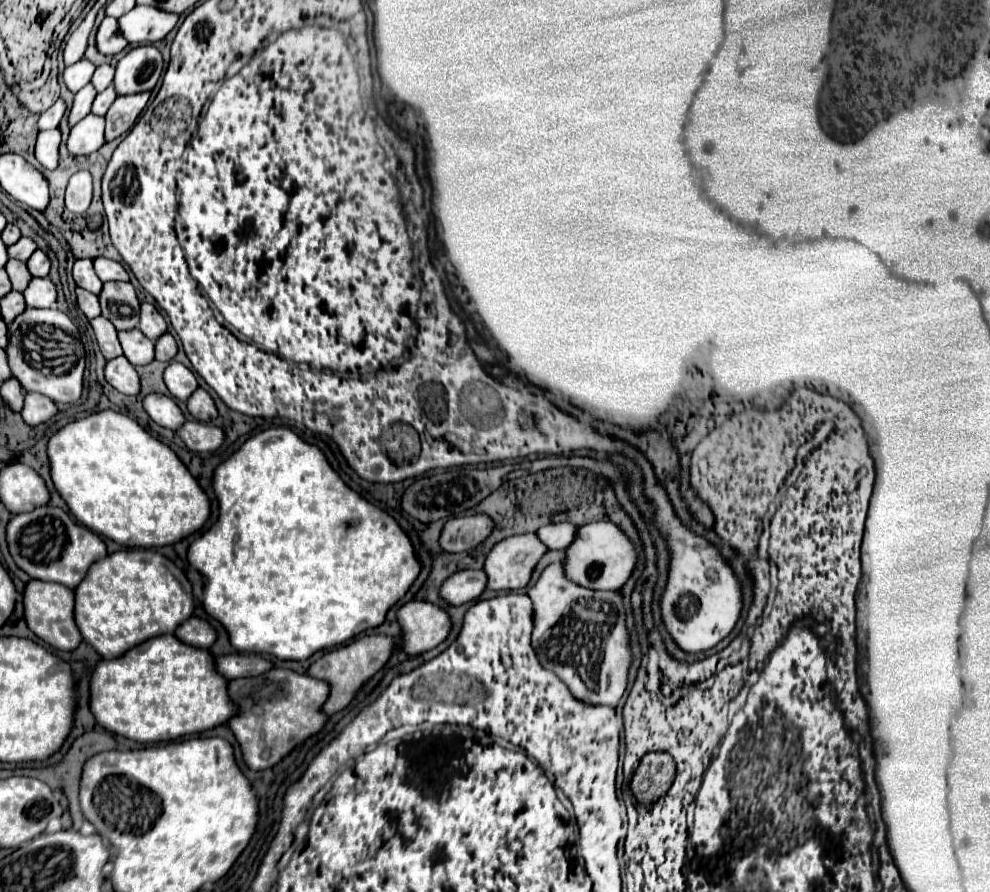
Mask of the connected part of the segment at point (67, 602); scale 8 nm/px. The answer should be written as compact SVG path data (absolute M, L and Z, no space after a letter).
M31 580L25 588L25 620L29 628L49 646L55 650L71 652L79 648L83 642L83 636L75 624L75 588L67 588L63 584L55 582L41 582L41 580Z

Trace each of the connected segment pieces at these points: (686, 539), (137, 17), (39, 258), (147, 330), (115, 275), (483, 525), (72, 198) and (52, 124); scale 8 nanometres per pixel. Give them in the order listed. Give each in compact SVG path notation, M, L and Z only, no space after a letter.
M685 524L671 528L667 538L673 550L671 578L661 602L667 630L685 652L709 650L727 638L741 618L743 592L739 578L723 554L705 536L695 534Z
M135 6L119 18L121 32L129 44L153 44L163 40L179 22L179 14L159 10L155 6Z
M35 250L33 258L27 260L27 266L29 266L31 274L39 276L39 278L47 278L49 270L51 270L51 262L49 262L49 258L47 258L47 254L43 250Z
M149 302L141 304L141 322L139 322L139 330L143 330L143 334L147 338L151 338L155 342L155 338L163 336L167 332L167 322L163 318L161 312L157 312L157 308Z
M95 258L93 264L95 264L95 272L99 272L99 278L103 282L109 282L109 280L129 282L129 274L127 274L127 270L123 268L121 262L107 260L107 258Z
M487 514L453 518L445 524L441 534L441 548L447 552L465 552L477 548L493 532L495 524Z
M79 170L69 180L69 186L65 192L65 206L75 214L83 214L91 204L91 196L93 196L91 174L87 170Z
M59 98L59 100L49 108L49 110L45 110L45 112L41 114L41 118L39 118L39 130L57 128L57 126L59 126L59 122L61 122L61 118L65 116L65 110L67 110L65 100L63 100L63 98Z

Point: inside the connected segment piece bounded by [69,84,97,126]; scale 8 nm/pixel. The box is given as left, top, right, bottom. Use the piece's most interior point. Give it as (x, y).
(84, 98)

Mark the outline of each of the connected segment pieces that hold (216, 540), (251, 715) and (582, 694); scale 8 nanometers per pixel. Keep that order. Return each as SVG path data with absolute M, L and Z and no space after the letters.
M285 426L269 428L249 438L241 446L239 452L235 452L229 460L217 466L215 476L213 476L213 486L215 486L215 494L219 500L219 522L189 546L187 558L189 558L189 564L197 568L209 580L209 584L205 586L201 594L201 602L207 614L219 620L227 628L231 636L231 646L241 652L271 654L271 656L277 656L279 660L307 660L311 654L323 648L343 644L369 628L381 626L385 622L389 608L393 608L407 594L407 590L413 586L413 582L417 580L421 572L421 562L413 550L411 538L397 524L397 520L383 510L379 512L375 504L367 502L355 490L351 490L335 472L335 468L329 464L321 448L307 444L303 438L299 438L293 430Z
M275 668L275 670L267 672L267 674L253 676L253 678L231 680L229 682L229 692L231 692L231 698L235 700L235 704L241 708L241 712L239 712L239 716L231 718L227 724L231 726L235 738L241 744L245 764L251 770L271 768L277 762L281 762L287 754L291 754L293 748L301 746L307 738L321 732L321 728L329 720L329 716L323 712L323 704L325 704L325 700L329 696L329 690L331 690L331 686L325 680L317 680L317 678L311 678L307 674L297 674L293 670L281 670L281 668Z
M549 564L535 586L527 592L535 606L535 630L533 630L533 646L539 654L539 660L545 668L555 670L567 686L571 686L571 692L575 698L591 704L609 704L617 706L623 692L627 690L629 680L629 668L633 662L631 652L631 638L625 624L625 608L623 598L619 592L611 590L589 590L565 576L565 564Z

